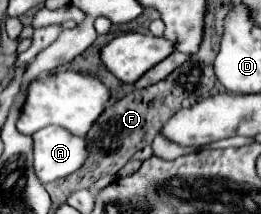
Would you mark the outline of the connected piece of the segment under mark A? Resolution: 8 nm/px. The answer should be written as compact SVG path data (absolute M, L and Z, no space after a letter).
M61 126L41 128L31 138L35 174L43 184L73 174L87 158L87 142Z

